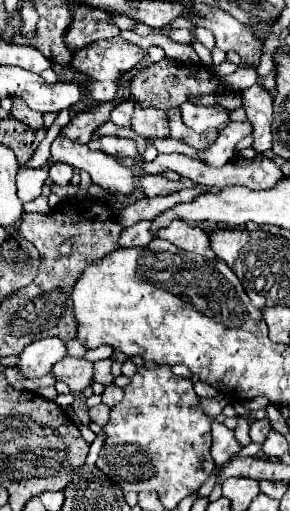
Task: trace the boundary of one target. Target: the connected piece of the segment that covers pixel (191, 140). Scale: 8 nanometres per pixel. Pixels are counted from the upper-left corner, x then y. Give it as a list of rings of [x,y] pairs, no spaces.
[[[175,109],[175,113],[171,113],[169,127],[171,127],[171,137],[173,137],[173,139],[181,139],[181,141],[185,141],[185,143],[189,143],[189,145],[193,145],[193,147],[205,147],[207,141],[213,143],[213,141],[217,139],[217,131],[209,131],[209,137],[191,131],[191,129],[181,121],[179,109]]]

